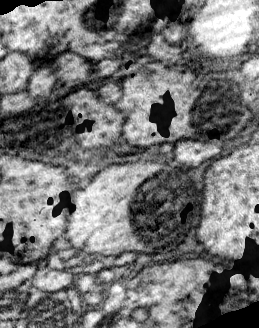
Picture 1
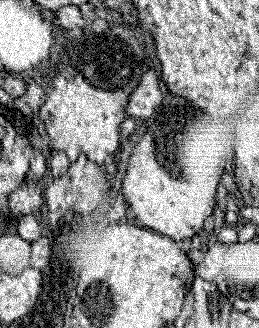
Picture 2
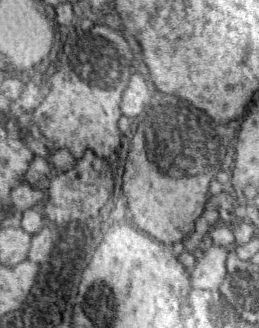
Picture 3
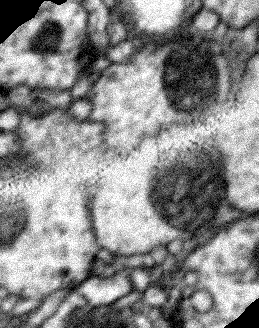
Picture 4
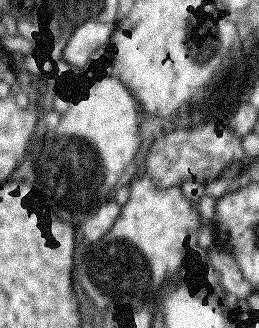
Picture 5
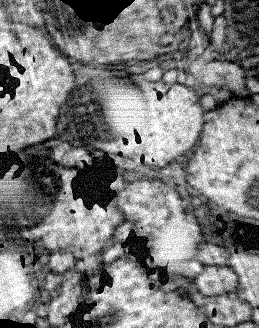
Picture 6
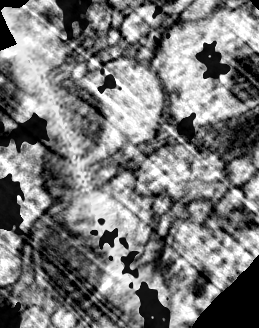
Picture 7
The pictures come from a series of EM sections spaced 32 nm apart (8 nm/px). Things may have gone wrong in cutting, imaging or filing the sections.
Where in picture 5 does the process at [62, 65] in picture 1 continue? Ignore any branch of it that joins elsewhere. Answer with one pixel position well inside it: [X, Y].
[256, 171]

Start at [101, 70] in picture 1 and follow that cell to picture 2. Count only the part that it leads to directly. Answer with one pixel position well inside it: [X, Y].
[38, 167]

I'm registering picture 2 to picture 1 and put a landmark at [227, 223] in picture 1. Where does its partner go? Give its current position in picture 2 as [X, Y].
[219, 91]

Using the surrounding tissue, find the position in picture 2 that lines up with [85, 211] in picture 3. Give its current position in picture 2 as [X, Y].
[76, 214]

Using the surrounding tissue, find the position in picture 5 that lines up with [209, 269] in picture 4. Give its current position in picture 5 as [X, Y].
[12, 120]

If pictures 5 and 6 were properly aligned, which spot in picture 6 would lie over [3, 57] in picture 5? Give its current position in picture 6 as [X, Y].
[193, 10]

